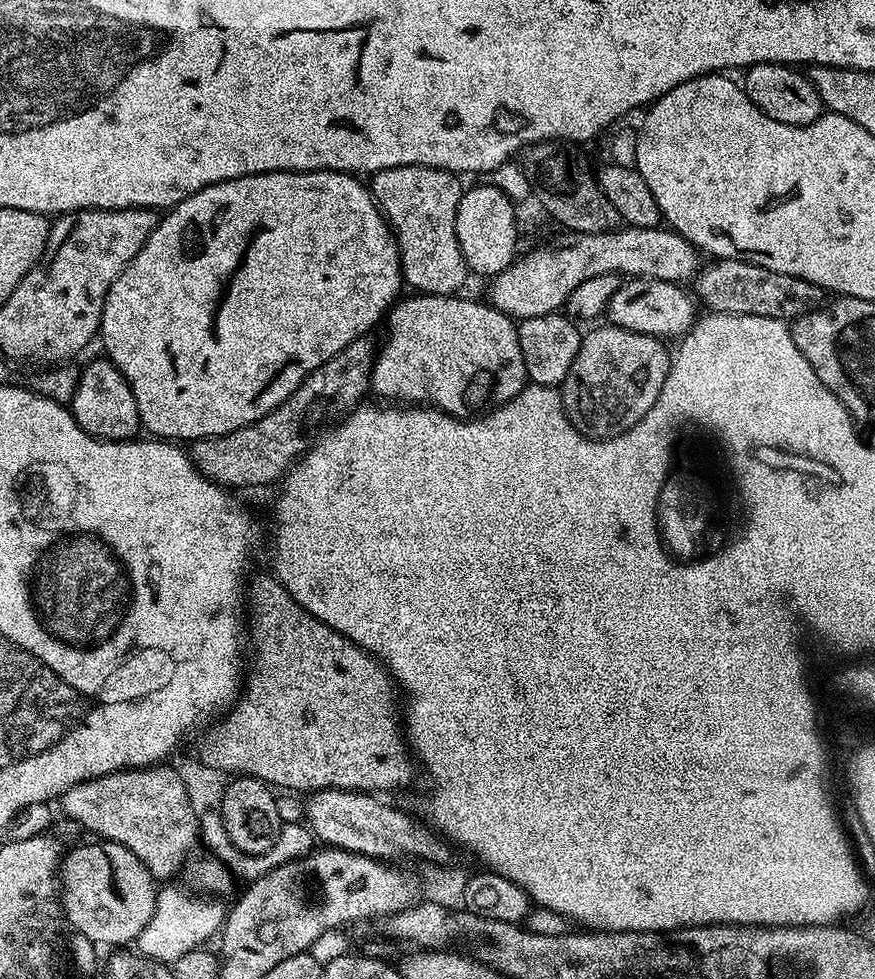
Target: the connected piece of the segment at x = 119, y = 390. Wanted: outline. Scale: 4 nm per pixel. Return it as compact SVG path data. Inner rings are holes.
M107 358L92 360L83 369L79 369L76 389L70 401L70 411L76 419L76 425L86 430L95 440L134 440L141 435L142 425L138 414L138 402L122 378L120 371Z

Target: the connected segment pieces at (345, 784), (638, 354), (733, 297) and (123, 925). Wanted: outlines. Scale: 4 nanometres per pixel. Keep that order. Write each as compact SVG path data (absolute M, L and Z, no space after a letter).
M267 575L256 576L253 580L251 577L247 581L246 628L247 631L248 628L252 631L252 665L249 668L247 665L246 675L242 680L242 691L237 695L235 703L203 733L205 736L200 740L199 762L223 774L253 776L256 780L261 780L263 784L275 786L277 789L278 787L293 788L296 792L304 792L303 794L320 792L324 788L350 788L353 792L388 794L384 792L406 787L412 780L414 757L402 731L402 720L398 715L398 708L396 712L398 688L392 679L392 673L375 656L365 652L363 648L359 648L345 636L339 636L330 626L326 626L321 620L314 618L306 610L302 610L302 606L298 606L298 602L294 602L294 598L288 596L288 591L281 586L275 575Z
M603 326L593 332L583 333L580 349L574 358L574 366L570 366L570 374L566 374L562 385L564 412L568 420L584 436L598 440L608 440L612 436L630 430L654 406L658 394L662 390L662 382L670 367L670 348L663 339L650 334L638 334L634 330Z
M716 258L708 263L694 277L694 296L712 314L729 312L735 316L761 316L791 322L821 307L826 300L824 289L794 278L794 274L778 274L778 270L766 270L766 266L751 264L749 260Z
M100 840L96 844L80 844L63 853L58 873L60 886L60 906L62 915L73 928L73 933L82 935L93 944L116 944L112 946L128 946L142 934L144 927L150 922L156 905L158 884L148 875L144 864L125 844L116 844L113 840Z

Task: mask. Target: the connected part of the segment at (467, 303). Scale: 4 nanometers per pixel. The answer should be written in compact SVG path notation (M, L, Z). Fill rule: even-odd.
M412 294L409 300L401 299L392 305L386 316L386 325L388 324L388 337L384 340L384 345L379 345L376 361L372 363L372 374L370 377L370 388L374 393L385 396L385 401L399 402L404 406L431 406L440 411L459 416L461 418L475 418L484 415L485 412L491 412L493 408L501 408L506 402L510 402L518 393L529 383L526 374L526 362L522 362L522 346L518 346L517 325L513 317L504 312L499 312L492 307L491 303L483 302L479 304L476 300L463 300L463 295L453 294L451 296L430 296L427 294Z

